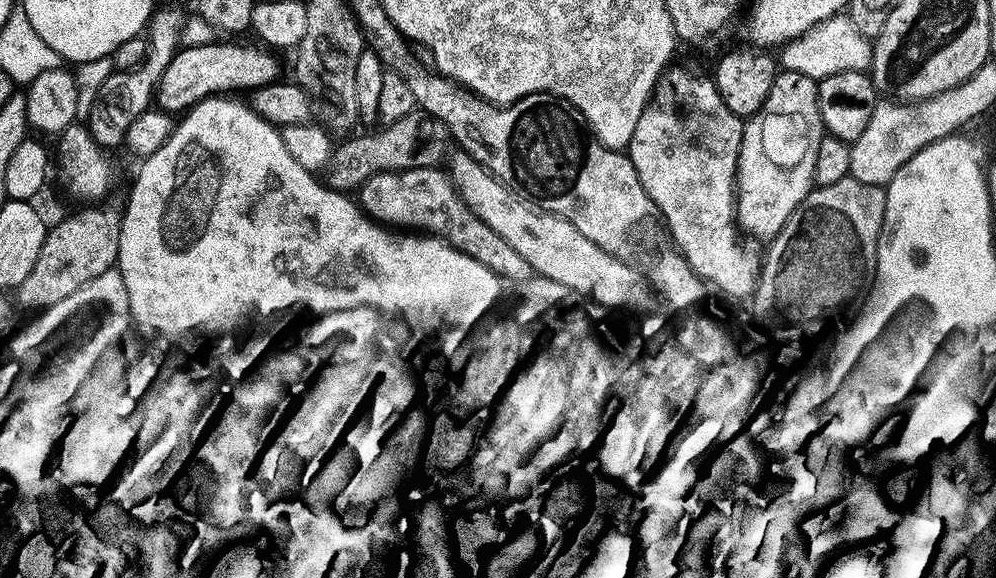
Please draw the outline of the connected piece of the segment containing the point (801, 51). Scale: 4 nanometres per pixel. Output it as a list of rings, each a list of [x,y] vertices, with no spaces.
[[[837,14],[818,22],[801,36],[795,36],[778,52],[778,64],[781,69],[806,74],[817,82],[825,80],[830,74],[842,74],[846,70],[859,72],[872,67],[873,41],[863,36],[854,26],[847,14]]]

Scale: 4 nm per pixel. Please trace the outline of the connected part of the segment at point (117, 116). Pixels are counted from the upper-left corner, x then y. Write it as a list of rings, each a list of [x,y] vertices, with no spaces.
[[[157,7],[146,27],[146,51],[144,63],[135,70],[116,70],[100,84],[96,97],[92,100],[92,109],[88,112],[86,127],[96,140],[97,145],[105,150],[113,150],[125,143],[125,132],[130,124],[150,108],[154,93],[164,68],[181,47],[180,31],[184,28],[184,12],[180,8]]]

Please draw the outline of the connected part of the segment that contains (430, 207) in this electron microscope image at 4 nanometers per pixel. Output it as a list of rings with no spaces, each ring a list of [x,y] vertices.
[[[439,167],[378,172],[360,185],[358,203],[367,215],[385,226],[419,230],[447,240],[459,252],[473,256],[505,281],[519,282],[534,274],[530,262],[523,260],[510,246],[510,242],[506,242],[506,238],[496,234],[482,218],[478,218],[464,205],[451,179]]]

